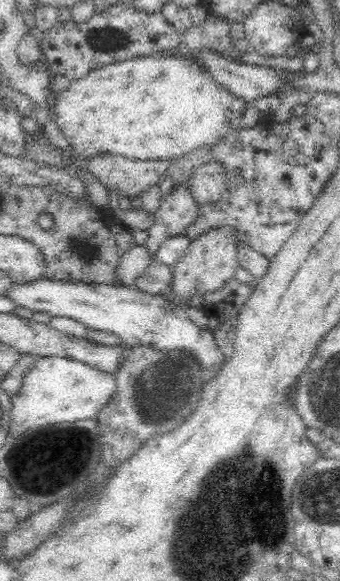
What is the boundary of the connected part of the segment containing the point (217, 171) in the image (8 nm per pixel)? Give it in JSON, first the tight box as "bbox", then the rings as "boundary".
{"bbox":[187,160,227,206],"boundary":[[[213,160],[198,165],[193,169],[187,186],[199,206],[219,201],[227,186],[225,166]]]}

